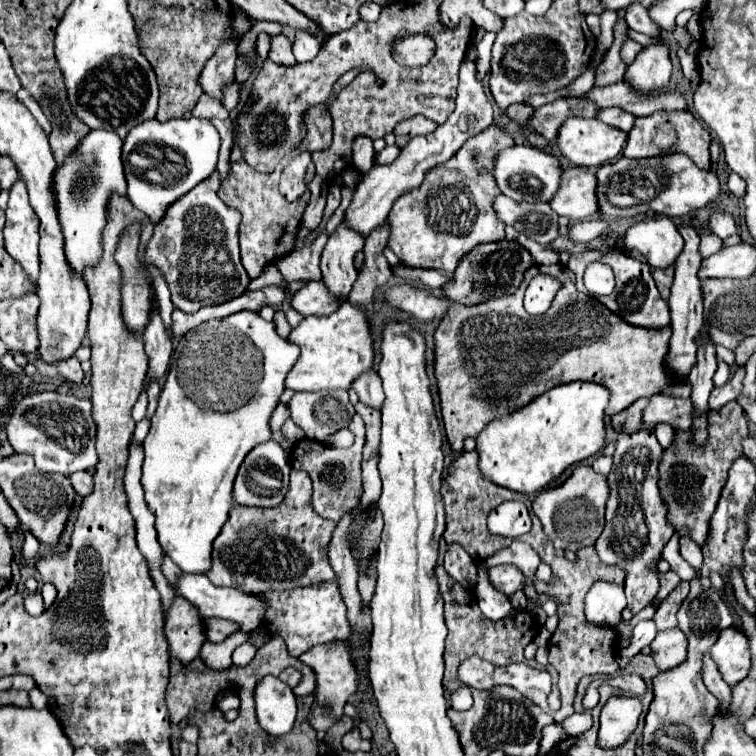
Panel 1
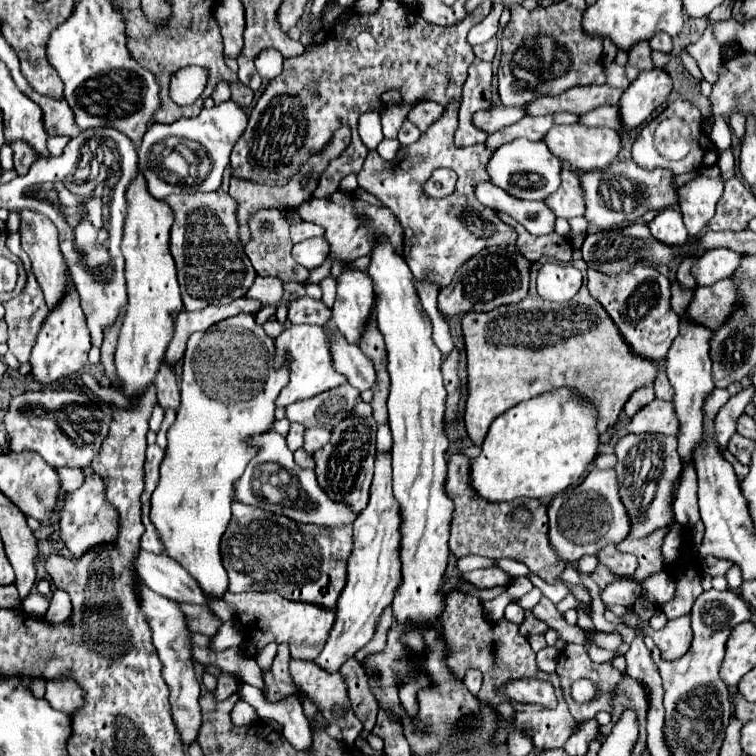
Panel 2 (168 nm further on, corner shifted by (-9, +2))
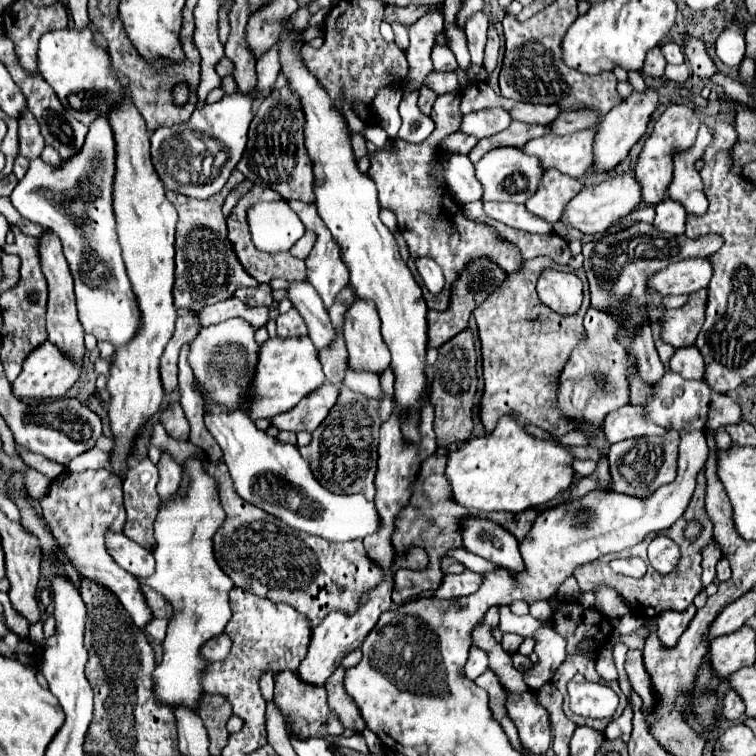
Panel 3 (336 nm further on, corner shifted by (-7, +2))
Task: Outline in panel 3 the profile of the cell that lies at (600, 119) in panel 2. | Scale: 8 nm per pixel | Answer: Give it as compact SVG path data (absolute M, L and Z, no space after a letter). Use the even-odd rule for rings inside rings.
M579 110L579 112L561 112L551 124L551 134L563 136L563 134L571 134L577 130L585 130L585 128L595 128L599 122L599 114L593 110Z

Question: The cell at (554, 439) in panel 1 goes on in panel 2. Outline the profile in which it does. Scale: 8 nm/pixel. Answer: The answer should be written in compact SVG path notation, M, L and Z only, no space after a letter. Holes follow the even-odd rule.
M551 390L521 402L503 412L489 428L481 446L481 454L471 464L471 488L489 502L511 502L515 498L549 500L561 494L565 488L577 484L579 476L595 460L599 448L597 410L581 398L577 390Z

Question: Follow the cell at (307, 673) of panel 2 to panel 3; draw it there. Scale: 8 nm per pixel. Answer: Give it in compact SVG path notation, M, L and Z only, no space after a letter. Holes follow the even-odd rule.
M291 670L275 674L275 698L273 698L273 702L281 710L289 732L295 738L299 738L299 740L305 740L305 738L327 738L331 734L335 734L335 736L343 734L343 726L339 724L339 720L335 718L335 714L327 706L325 688L299 682L297 674L291 672Z

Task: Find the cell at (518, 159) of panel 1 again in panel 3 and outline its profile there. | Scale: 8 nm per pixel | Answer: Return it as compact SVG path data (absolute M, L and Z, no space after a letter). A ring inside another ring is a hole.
M495 148L475 164L475 176L483 186L483 202L499 200L525 204L525 200L537 190L543 176L543 168L539 166L539 160L535 156L523 154L523 150L519 148Z

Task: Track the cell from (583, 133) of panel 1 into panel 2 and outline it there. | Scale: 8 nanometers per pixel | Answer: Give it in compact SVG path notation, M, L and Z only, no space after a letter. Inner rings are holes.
M577 122L569 126L553 126L545 136L545 144L557 158L569 162L571 166L581 170L595 170L609 166L617 158L621 150L621 136L611 128L589 128Z

